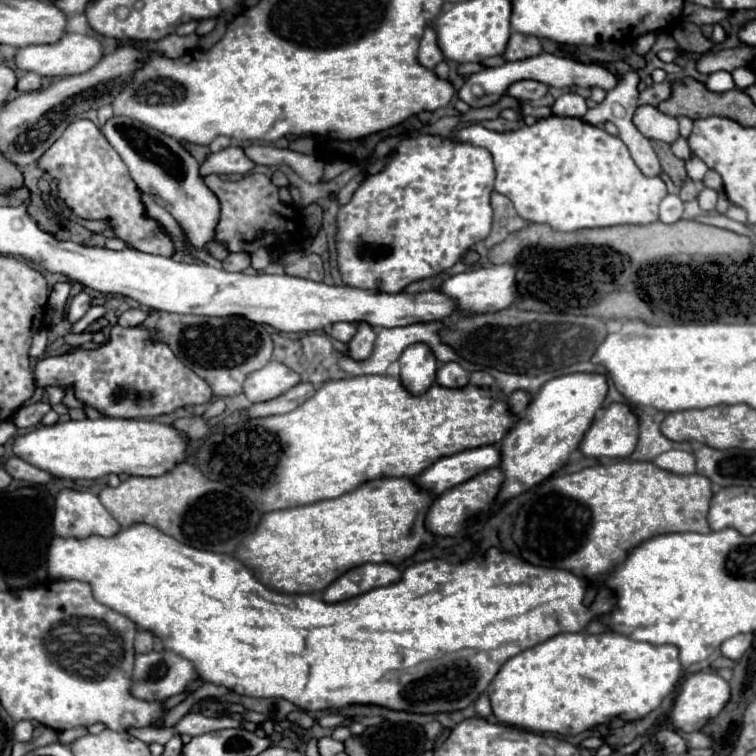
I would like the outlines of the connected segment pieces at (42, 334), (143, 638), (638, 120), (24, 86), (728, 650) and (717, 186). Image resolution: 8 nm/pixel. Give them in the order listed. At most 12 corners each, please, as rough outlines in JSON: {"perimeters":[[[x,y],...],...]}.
{"perimeters":[[[46,330],[32,338],[30,356],[40,358],[46,350]],[[138,632],[134,640],[136,654],[150,652],[154,638],[150,632]],[[640,106],[634,124],[650,140],[672,144],[680,138],[678,120]],[[34,72],[18,78],[20,92],[42,88],[42,78]],[[736,634],[720,646],[724,658],[738,660],[752,634]],[[708,170],[702,182],[706,188],[724,192],[720,174]]]}

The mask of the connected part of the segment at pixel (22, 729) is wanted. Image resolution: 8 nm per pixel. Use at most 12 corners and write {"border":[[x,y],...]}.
{"border":[[30,720],[16,722],[14,742],[32,738]]}

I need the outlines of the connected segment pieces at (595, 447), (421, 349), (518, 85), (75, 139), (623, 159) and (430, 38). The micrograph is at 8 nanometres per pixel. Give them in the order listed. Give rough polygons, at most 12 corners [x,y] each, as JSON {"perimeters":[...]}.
{"perimeters":[[[610,404],[580,442],[588,458],[626,458],[638,424],[626,404]],[[426,344],[402,352],[400,382],[424,394],[436,380],[438,362]],[[536,80],[514,82],[506,94],[518,100],[538,100],[548,86]],[[74,120],[38,168],[76,216],[136,250],[174,256],[126,164]],[[548,116],[454,134],[496,192],[560,232],[650,224],[668,194],[626,144]],[[424,32],[418,62],[428,70],[442,62],[434,32]]]}

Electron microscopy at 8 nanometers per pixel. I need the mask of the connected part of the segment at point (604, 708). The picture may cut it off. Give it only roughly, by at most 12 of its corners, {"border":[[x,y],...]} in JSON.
{"border":[[558,634],[488,688],[502,724],[574,736],[656,710],[678,648]]}

